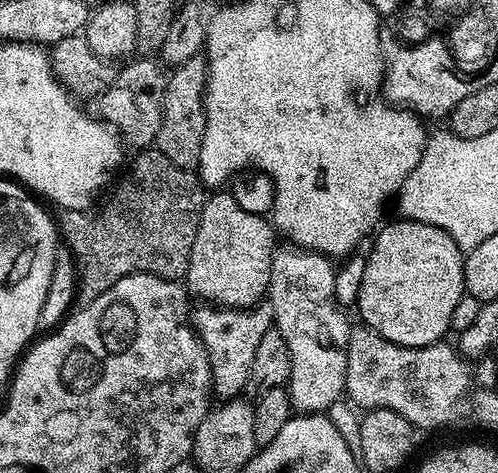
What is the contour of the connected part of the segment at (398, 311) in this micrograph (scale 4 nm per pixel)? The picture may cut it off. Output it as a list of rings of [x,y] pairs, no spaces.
[[[394,218],[391,224],[383,223],[377,229],[376,235],[373,237],[374,245],[371,246],[370,252],[365,253],[366,265],[364,266],[364,282],[360,286],[360,294],[356,305],[356,312],[362,315],[361,323],[372,329],[376,334],[380,334],[388,342],[399,344],[400,346],[408,346],[409,348],[419,348],[420,346],[428,346],[429,344],[439,343],[443,339],[442,335],[450,332],[450,319],[452,318],[452,309],[456,307],[456,302],[460,302],[460,298],[466,290],[464,282],[464,266],[462,261],[464,254],[456,246],[456,242],[452,242],[452,238],[443,228],[438,226],[428,226],[428,222],[416,222],[415,220],[403,220]]]

